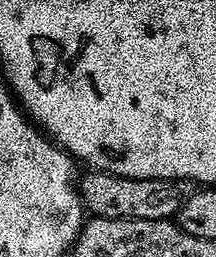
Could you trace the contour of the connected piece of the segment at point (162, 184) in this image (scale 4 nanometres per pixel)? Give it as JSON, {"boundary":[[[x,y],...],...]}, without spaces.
{"boundary":[[[95,170],[85,173],[78,180],[81,201],[92,216],[102,216],[105,220],[172,220],[182,202],[194,191],[186,180],[126,178]]]}

